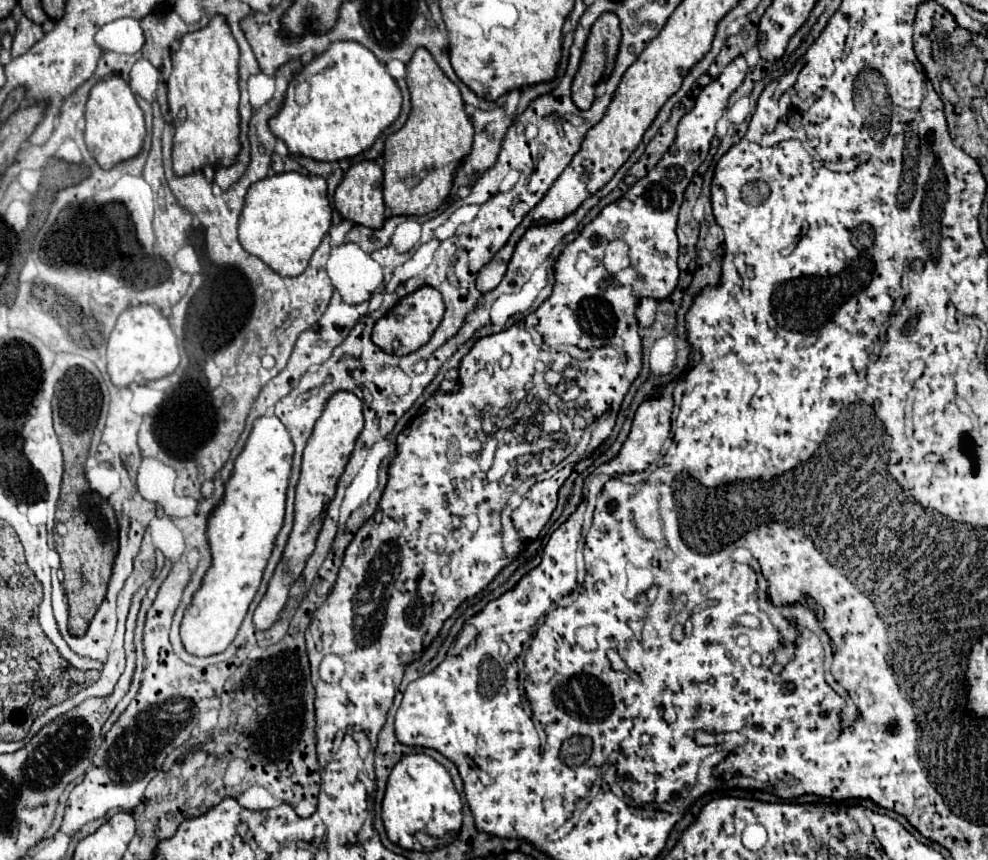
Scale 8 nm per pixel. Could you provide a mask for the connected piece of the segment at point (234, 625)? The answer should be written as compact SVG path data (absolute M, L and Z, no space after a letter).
M262 415L252 423L248 441L234 461L230 479L224 483L224 497L220 505L212 509L212 517L208 517L206 533L208 533L208 543L210 543L210 553L212 553L212 565L206 571L202 579L202 587L194 593L192 603L184 611L184 617L180 623L180 637L188 653L198 655L198 657L216 655L216 653L222 653L234 641L242 625L242 619L248 611L248 605L252 603L254 593L258 591L266 561L274 547L274 539L284 521L284 501L286 501L292 455L294 455L294 445L290 441L286 427L276 415Z

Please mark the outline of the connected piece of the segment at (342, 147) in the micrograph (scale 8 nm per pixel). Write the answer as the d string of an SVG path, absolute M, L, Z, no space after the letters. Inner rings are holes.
M336 41L294 75L282 107L270 117L268 127L294 155L306 155L316 161L340 161L370 149L380 133L396 121L400 107L400 89L374 53L356 41ZM302 81L310 85L308 105L296 103L295 87Z

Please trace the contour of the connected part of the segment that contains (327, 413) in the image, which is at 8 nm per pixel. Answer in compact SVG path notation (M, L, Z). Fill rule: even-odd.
M336 391L324 405L322 415L318 417L314 431L306 443L304 455L302 455L302 473L296 487L296 505L294 505L294 527L288 537L286 549L282 553L282 565L290 567L294 577L300 577L308 557L314 551L316 537L320 533L322 525L322 513L328 501L336 493L338 477L342 475L350 453L354 451L354 441L360 435L364 427L364 415L362 415L362 401L350 393L350 391Z

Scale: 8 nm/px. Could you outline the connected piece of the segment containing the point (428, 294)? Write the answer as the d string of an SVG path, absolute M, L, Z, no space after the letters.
M422 285L420 289L416 289L416 293L404 295L382 319L376 321L372 329L372 341L374 345L378 345L380 349L388 353L408 355L416 351L418 347L422 347L424 343L428 343L438 323L442 321L442 315L444 315L444 303L442 303L440 293L428 285Z

